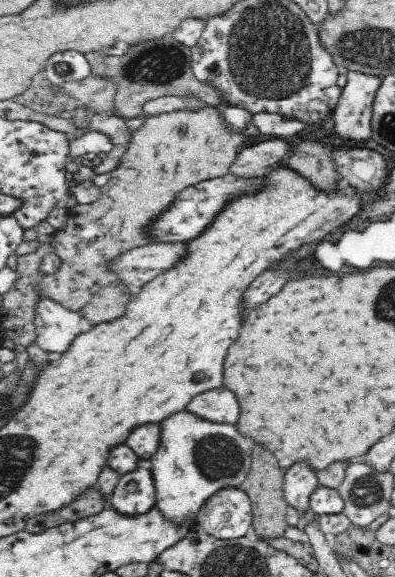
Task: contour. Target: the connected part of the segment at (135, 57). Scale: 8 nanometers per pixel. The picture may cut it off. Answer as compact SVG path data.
M171 34L157 40L141 42L127 46L126 52L122 56L109 56L102 54L99 60L99 54L95 52L86 53L89 64L95 75L105 75L113 77L117 81L117 96L113 107L113 113L118 116L130 119L133 117L145 116L143 106L149 100L161 98L169 95L195 95L201 97L207 104L217 108L226 104L214 88L205 86L202 82L196 80L192 71L192 63L188 58L189 47L183 46L177 42Z

